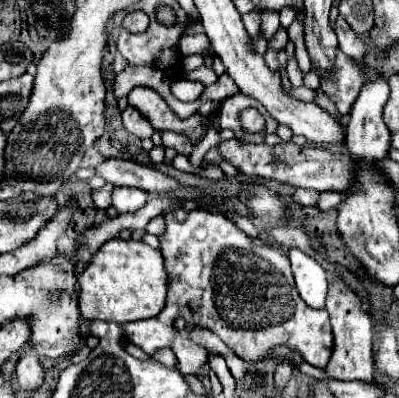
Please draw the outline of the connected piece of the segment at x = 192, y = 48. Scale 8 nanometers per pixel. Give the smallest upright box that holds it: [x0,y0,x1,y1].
[179,32,213,66]

